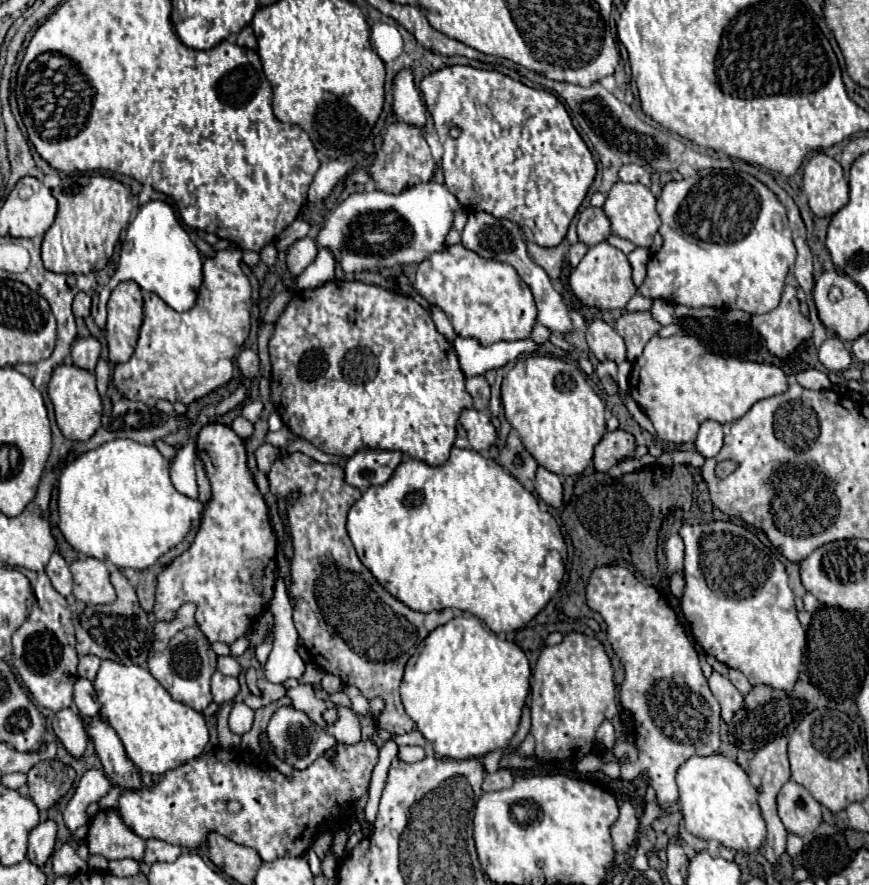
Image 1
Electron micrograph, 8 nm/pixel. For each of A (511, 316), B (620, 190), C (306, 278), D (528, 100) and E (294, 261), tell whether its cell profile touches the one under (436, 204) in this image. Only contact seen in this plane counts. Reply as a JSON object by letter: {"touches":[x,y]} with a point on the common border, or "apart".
{"A":{"touches":[431,254]},"B":"apart","C":{"touches":[330,252]},"D":{"touches":[455,196]},"E":{"touches":[315,242]}}

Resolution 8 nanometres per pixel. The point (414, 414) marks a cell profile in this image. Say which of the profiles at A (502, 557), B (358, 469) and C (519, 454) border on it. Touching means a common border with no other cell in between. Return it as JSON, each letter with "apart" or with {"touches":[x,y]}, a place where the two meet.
{"A":{"touches":[428,463]},"B":{"touches":[376,449]},"C":"apart"}

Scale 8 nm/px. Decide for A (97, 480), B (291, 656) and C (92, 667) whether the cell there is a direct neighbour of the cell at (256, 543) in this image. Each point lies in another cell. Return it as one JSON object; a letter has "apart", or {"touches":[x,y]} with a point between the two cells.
{"A":{"touches":[203,512]},"B":{"touches":[272,593]},"C":"apart"}

